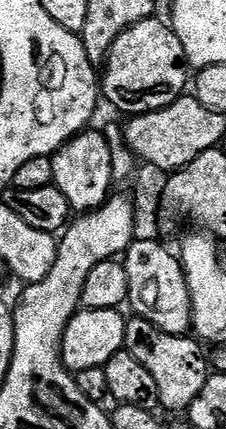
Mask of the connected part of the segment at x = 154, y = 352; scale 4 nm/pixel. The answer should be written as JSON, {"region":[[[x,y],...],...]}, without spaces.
{"region":[[[139,318],[129,319],[126,323],[126,334],[124,335],[124,351],[129,352],[150,374],[158,385],[158,398],[160,408],[169,408],[172,412],[183,413],[198,394],[202,394],[202,386],[206,386],[210,375],[210,360],[204,357],[201,341],[191,335],[175,336],[158,330],[150,322]]]}

